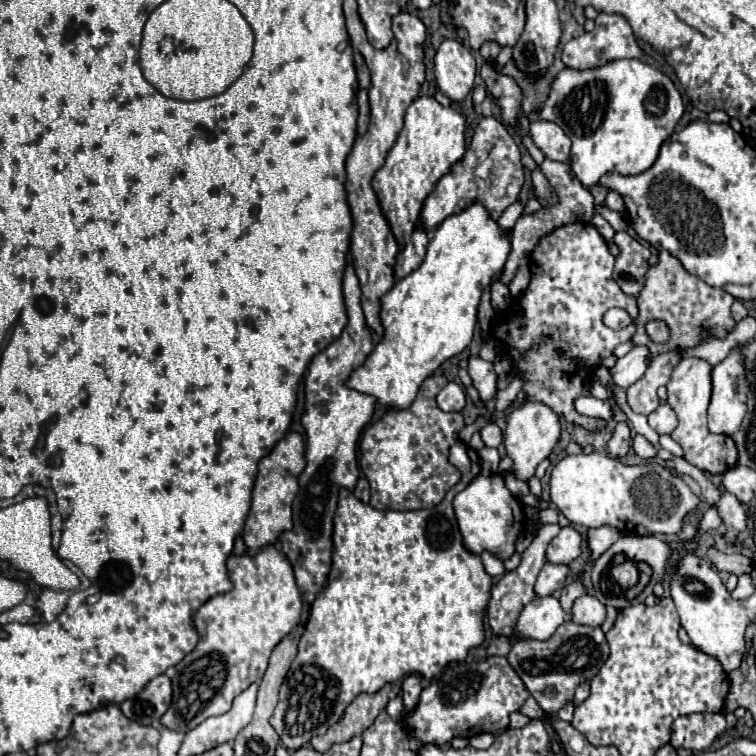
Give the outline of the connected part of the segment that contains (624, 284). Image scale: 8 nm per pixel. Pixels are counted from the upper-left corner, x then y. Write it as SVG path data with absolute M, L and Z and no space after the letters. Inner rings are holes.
M616 233L614 243L620 249L614 265L614 279L624 293L636 297L644 287L650 249L630 233Z

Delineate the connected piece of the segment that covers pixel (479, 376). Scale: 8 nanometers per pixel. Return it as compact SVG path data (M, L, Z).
M470 357L470 363L468 363L468 373L472 377L472 385L478 389L480 393L480 399L484 403L488 403L490 399L496 397L496 381L498 381L498 375L494 371L494 363L488 363L480 357Z

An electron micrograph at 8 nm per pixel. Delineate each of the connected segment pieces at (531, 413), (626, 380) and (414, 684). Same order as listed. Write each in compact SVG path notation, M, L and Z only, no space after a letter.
M522 403L520 407L514 407L508 417L508 427L504 431L504 447L506 455L512 459L512 475L520 481L530 481L536 473L536 467L540 461L548 459L552 449L558 443L560 437L560 417L546 407L544 403Z
M636 345L628 355L618 359L618 363L610 369L614 385L628 389L632 383L636 383L648 369L648 359L650 359L648 347Z
M408 675L404 679L404 685L402 685L402 697L404 697L404 709L406 711L410 711L418 703L420 691L422 691L420 677L418 675Z

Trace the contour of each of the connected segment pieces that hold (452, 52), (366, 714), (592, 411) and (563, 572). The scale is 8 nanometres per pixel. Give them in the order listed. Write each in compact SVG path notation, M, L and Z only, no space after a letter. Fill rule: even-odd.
M444 39L434 57L438 89L452 101L462 101L474 87L476 59L456 39Z
M390 685L368 695L368 693L360 693L348 707L344 717L328 729L326 735L318 735L314 737L310 743L316 751L324 753L328 751L334 743L346 743L350 741L354 735L360 735L364 729L368 729L374 719L378 717L378 713L386 707L386 703L390 701Z
M578 397L576 399L576 411L588 417L602 417L602 419L612 419L614 417L614 409L610 403L600 401L596 397Z
M546 563L538 575L538 581L536 581L536 597L548 597L548 595L554 595L558 589L564 587L566 583L566 575L568 575L568 567L566 565L552 565L552 563Z

